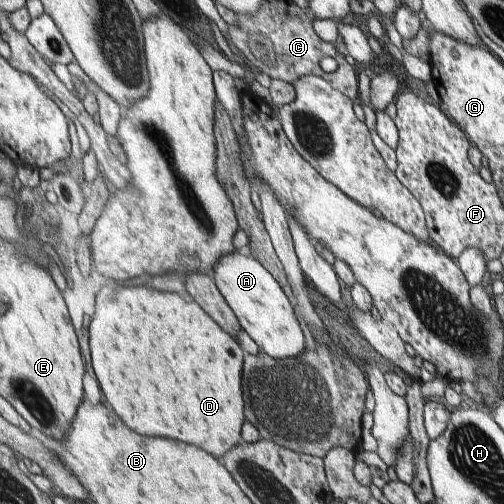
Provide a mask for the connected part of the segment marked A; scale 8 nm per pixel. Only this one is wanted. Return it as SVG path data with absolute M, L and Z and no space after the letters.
M234 251L219 258L213 266L212 277L240 326L251 336L260 351L272 358L283 359L297 357L306 350L304 335L296 319L296 308L275 275L259 259L246 251Z

